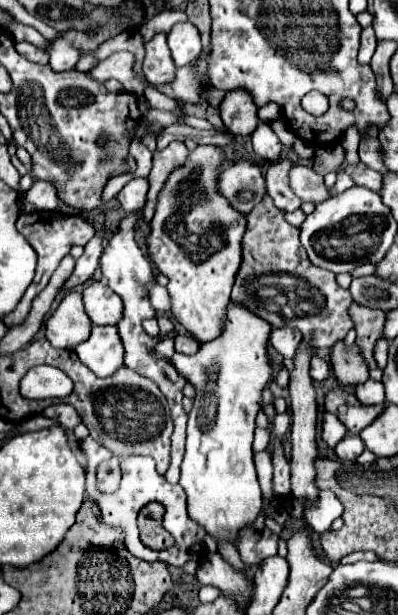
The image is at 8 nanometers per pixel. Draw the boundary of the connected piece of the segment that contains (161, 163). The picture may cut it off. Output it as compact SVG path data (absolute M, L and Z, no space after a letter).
M171 142L167 148L163 150L157 150L153 154L153 168L151 168L151 174L149 174L149 196L147 196L147 204L143 208L143 220L146 223L151 222L153 218L153 212L155 212L155 206L157 206L157 198L159 198L159 192L163 190L169 174L185 164L185 158L189 156L189 150L183 142Z

